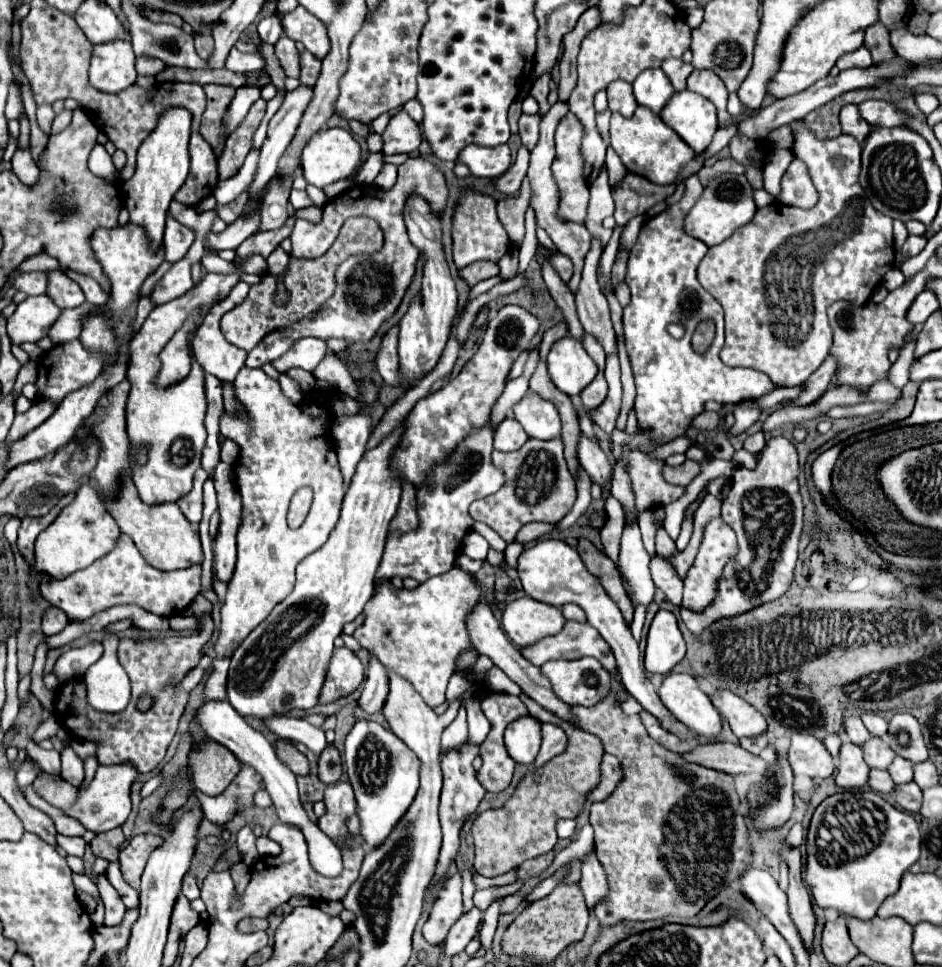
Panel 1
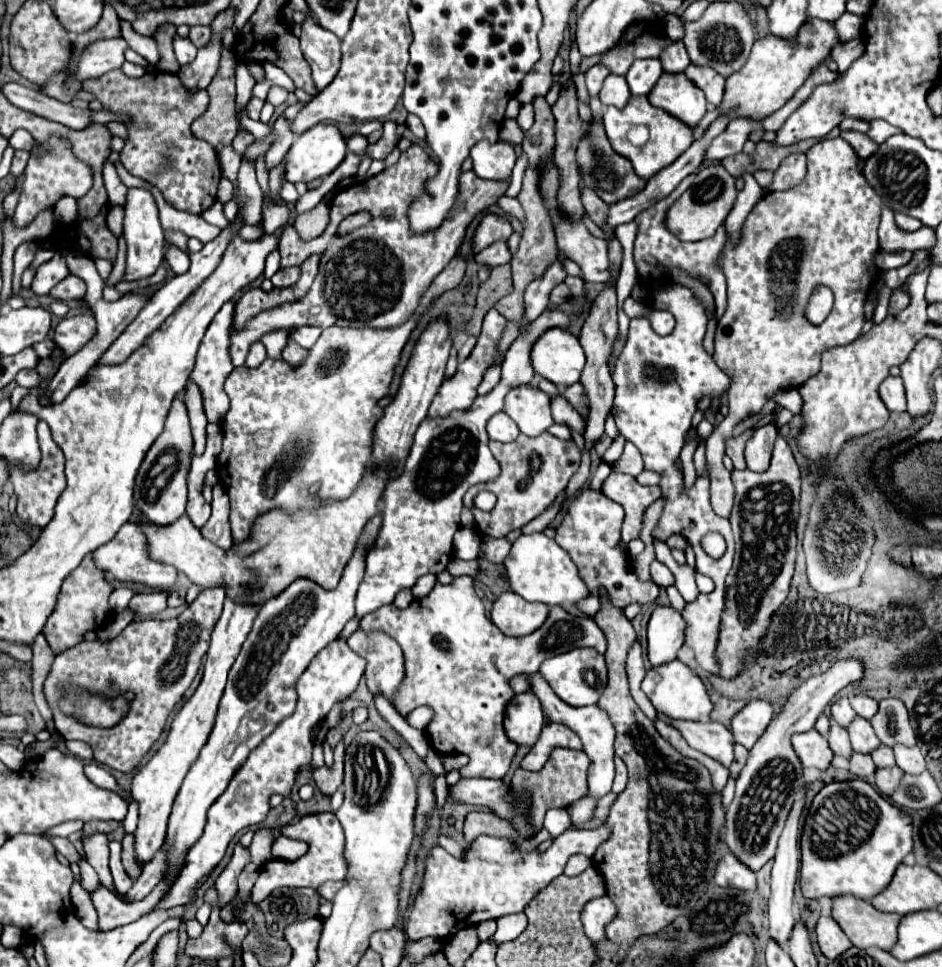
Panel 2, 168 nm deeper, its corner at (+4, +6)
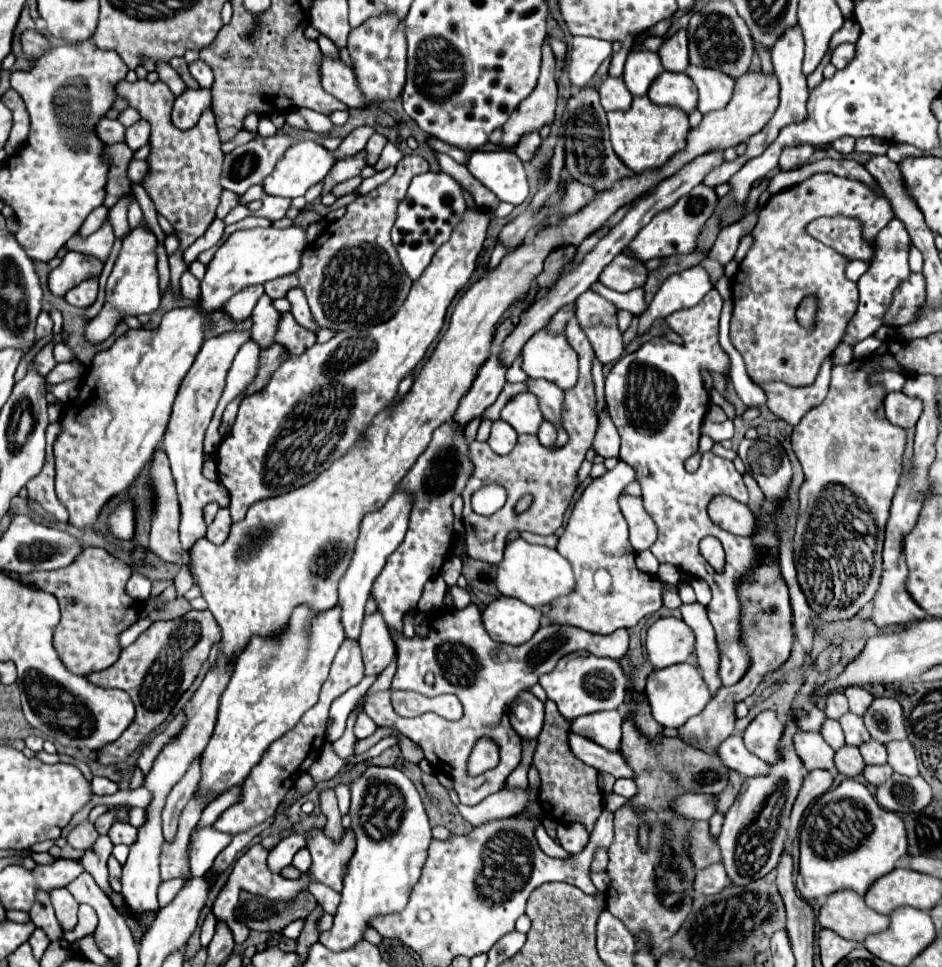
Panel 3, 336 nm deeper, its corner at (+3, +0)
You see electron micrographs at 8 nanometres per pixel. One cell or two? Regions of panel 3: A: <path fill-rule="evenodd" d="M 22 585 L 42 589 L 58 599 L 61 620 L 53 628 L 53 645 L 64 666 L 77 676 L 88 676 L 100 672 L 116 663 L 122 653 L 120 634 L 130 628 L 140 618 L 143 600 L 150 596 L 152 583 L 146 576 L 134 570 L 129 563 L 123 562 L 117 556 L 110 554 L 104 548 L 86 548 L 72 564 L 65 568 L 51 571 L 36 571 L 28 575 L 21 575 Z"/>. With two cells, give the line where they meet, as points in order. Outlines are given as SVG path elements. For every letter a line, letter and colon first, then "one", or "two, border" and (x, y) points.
A: two, border (134, 570), (126, 582), (125, 589), (130, 596), (141, 601)

